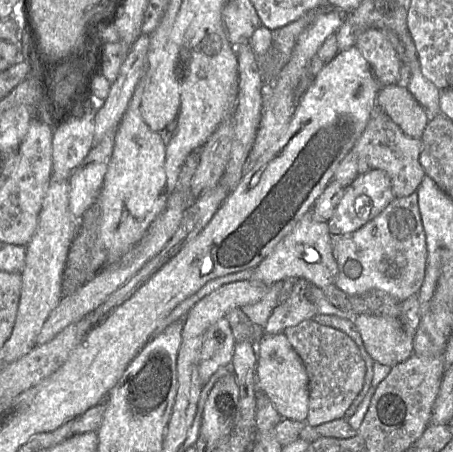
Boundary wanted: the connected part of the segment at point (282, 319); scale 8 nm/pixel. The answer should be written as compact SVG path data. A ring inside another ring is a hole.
M294 279L289 298L272 311L264 327L264 334L282 333L286 328L312 319L318 313L316 305L307 296L307 289L307 281Z

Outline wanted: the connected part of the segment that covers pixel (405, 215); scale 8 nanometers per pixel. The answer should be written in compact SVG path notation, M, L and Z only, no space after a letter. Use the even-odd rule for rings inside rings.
M417 191L406 197L395 197L378 216L360 229L332 237L333 255L338 266L335 285L347 295L356 296L371 290L381 290L404 301L418 294L425 279L428 250Z

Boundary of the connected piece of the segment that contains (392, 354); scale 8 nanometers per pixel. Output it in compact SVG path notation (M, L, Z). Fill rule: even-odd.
M361 314L353 322L375 362L393 368L413 354L414 337L399 318Z

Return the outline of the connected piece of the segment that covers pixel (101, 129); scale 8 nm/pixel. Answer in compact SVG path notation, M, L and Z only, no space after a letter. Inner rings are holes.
M142 34L130 47L117 79L112 82L107 99L95 112L95 142L117 128L127 110L135 88L146 66L150 35Z

